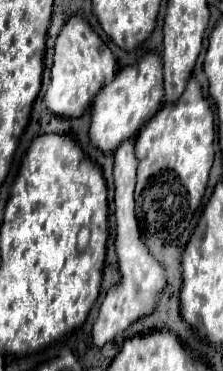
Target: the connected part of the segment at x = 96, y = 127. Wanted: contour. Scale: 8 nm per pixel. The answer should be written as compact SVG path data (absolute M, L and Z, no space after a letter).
M145 55L139 63L125 67L95 97L91 111L89 139L105 155L113 153L125 139L137 137L141 127L163 107L163 61L159 55Z

